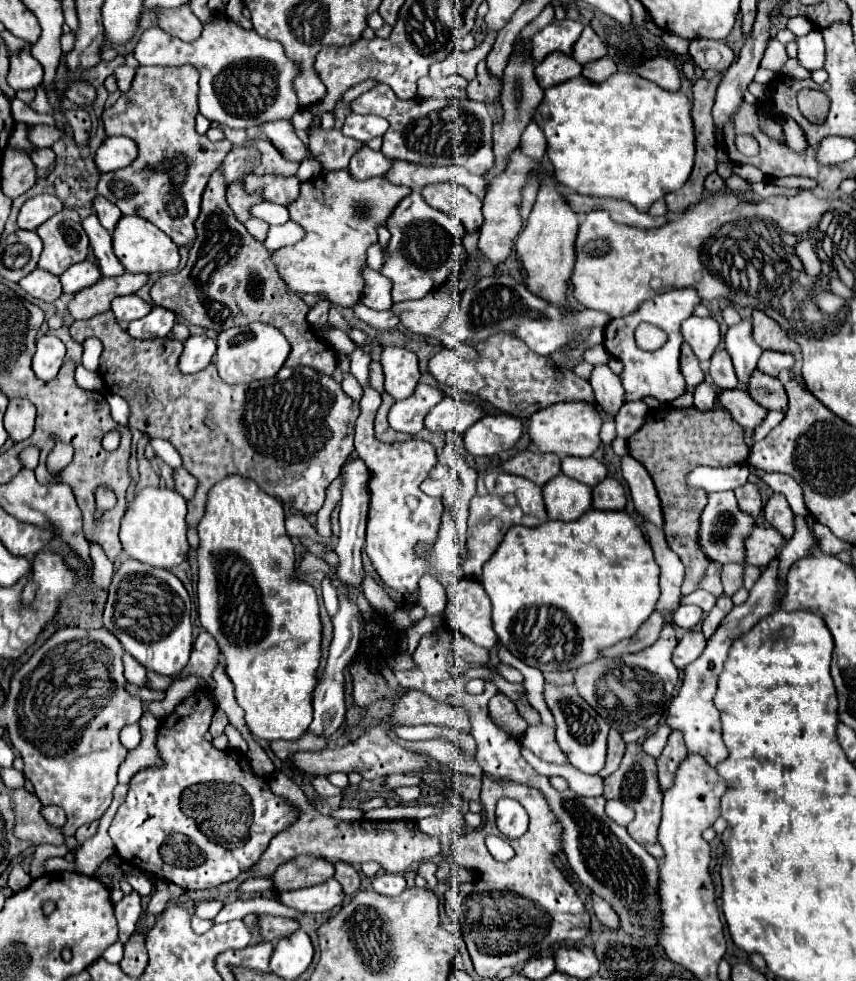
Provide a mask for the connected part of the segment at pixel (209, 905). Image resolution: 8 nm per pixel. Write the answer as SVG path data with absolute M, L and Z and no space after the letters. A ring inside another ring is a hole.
M205 901L205 903L199 903L199 907L195 909L195 915L201 919L215 919L221 907L223 905L219 901Z

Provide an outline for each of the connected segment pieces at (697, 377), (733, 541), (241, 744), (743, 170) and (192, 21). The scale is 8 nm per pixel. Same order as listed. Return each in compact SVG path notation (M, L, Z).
M687 343L681 345L681 373L683 373L689 389L695 389L695 385L699 385L703 381L703 371L699 369L699 361Z
M723 491L723 493L711 493L709 495L709 501L707 501L699 521L701 521L699 537L697 537L699 551L705 553L705 557L709 557L711 561L721 563L721 565L725 565L725 563L743 565L743 587L747 591L751 591L753 585L761 577L761 569L755 565L749 565L745 561L745 541L755 527L755 519L749 513L745 513L743 509L739 509L733 491Z
M227 725L227 729L225 729L225 735L229 737L229 747L231 747L233 751L239 751L239 753L247 753L247 743L243 741L243 737L239 735L239 731L237 731L235 727Z
M733 165L733 173L737 173L743 179L749 179L749 181L763 181L765 179L765 175L753 165Z
M189 7L159 9L157 15L159 15L159 27L183 41L195 41L203 29L203 23L191 13Z

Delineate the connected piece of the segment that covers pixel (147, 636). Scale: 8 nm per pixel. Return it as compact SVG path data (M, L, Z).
M129 557L113 573L103 611L103 627L115 633L123 649L145 669L175 677L185 667L193 643L189 609L189 595L171 571L155 569Z

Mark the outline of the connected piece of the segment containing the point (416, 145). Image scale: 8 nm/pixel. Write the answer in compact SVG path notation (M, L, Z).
M377 85L375 89L363 93L353 103L353 113L373 113L389 121L389 129L383 137L381 153L387 159L409 161L417 165L459 165L475 175L485 175L495 163L491 151L491 125L493 117L483 103L469 99L463 101L401 101L387 85Z

